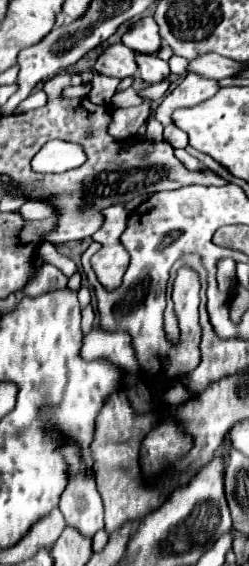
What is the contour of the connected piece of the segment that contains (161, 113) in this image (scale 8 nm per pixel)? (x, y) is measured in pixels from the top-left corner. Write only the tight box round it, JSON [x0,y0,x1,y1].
[151,73,219,125]

